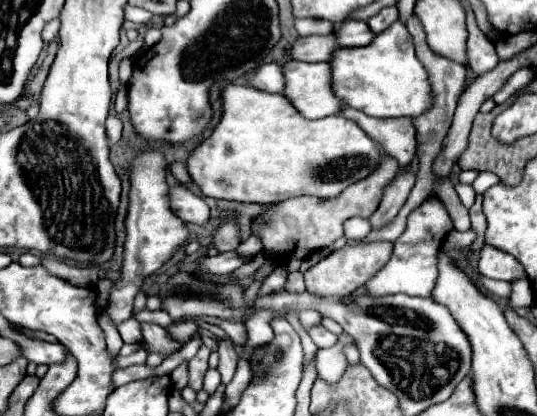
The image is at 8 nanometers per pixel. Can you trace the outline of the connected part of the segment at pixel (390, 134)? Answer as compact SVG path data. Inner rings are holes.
M345 106L341 110L341 116L349 120L357 120L357 124L379 144L383 146L383 152L391 158L397 158L401 168L407 168L415 156L417 140L415 130L409 118L393 118L393 120L381 120L381 118L369 118L361 110Z

